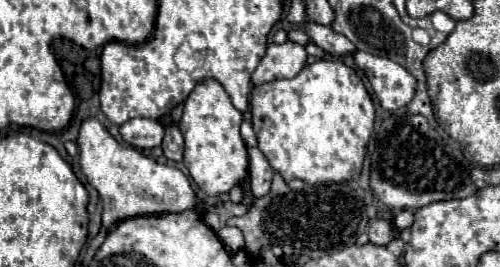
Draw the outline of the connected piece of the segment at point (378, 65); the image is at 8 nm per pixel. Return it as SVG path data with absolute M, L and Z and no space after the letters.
M357 52L353 58L357 68L369 78L369 84L385 110L395 112L411 104L417 92L417 80L403 66L367 52Z

